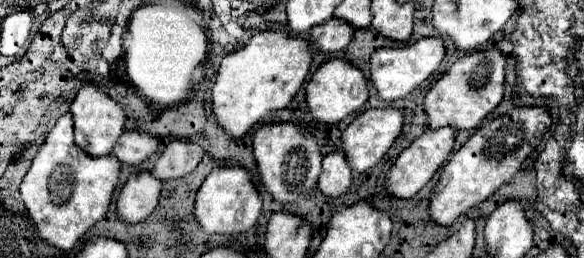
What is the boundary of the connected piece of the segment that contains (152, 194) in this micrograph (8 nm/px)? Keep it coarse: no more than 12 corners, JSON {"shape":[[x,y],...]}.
{"shape":[[132,173],[118,195],[118,215],[144,221],[158,205],[162,181]]}

